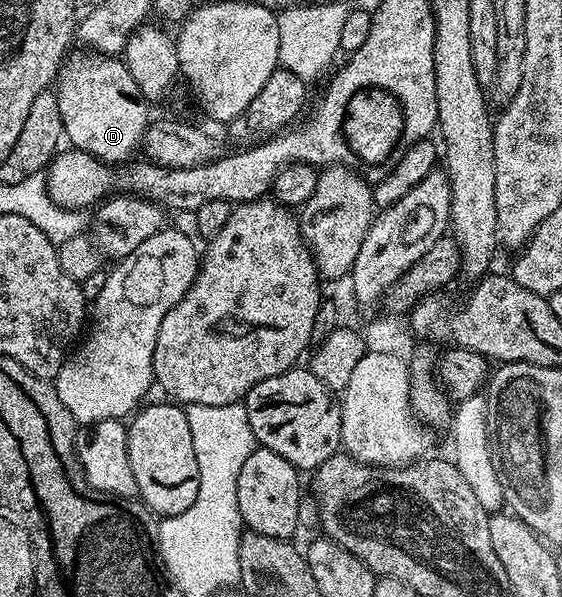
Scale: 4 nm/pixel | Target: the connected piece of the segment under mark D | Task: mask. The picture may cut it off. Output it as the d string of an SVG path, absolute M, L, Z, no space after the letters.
M72 52L64 60L53 85L66 140L99 161L130 162L134 158L131 156L140 152L143 136L147 134L149 102L141 95L133 75L129 75L127 64L118 56L81 52Z

